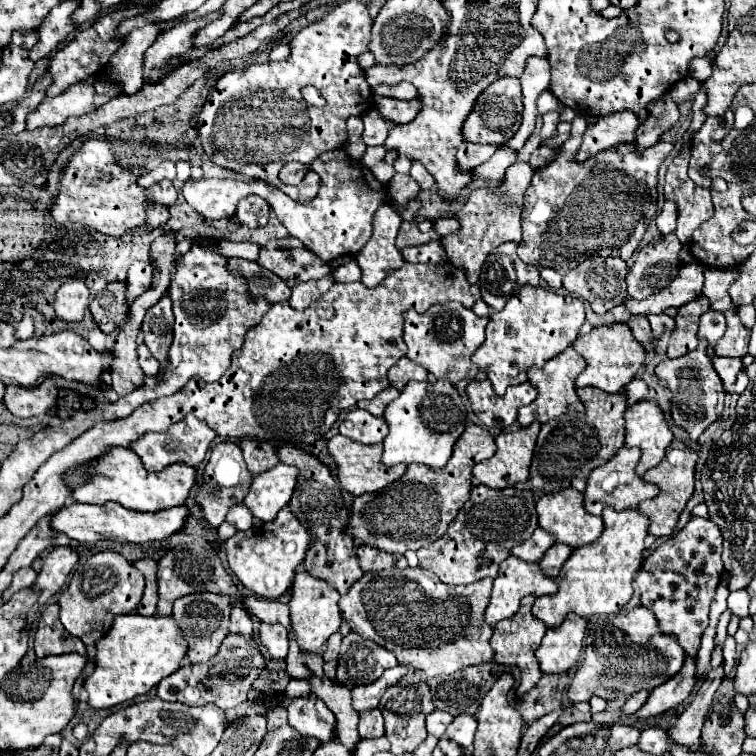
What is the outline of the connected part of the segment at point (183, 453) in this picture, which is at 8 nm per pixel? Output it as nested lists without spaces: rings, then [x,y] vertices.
[[[185,416],[181,422],[171,424],[169,430],[165,430],[161,434],[155,434],[155,432],[145,434],[145,438],[141,438],[133,446],[133,452],[141,458],[145,470],[163,470],[163,468],[167,468],[175,462],[185,462],[189,466],[199,466],[213,440],[215,440],[215,432],[209,430],[207,424],[203,424],[195,416]]]

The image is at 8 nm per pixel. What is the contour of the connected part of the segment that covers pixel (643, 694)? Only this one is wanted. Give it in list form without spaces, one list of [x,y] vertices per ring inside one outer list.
[[[641,690],[641,692],[633,694],[633,696],[625,702],[625,706],[621,708],[621,712],[623,712],[623,714],[635,714],[635,712],[645,704],[647,696],[649,696],[649,690]]]

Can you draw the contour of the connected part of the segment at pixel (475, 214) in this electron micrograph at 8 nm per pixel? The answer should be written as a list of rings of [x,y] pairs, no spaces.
[[[535,150],[531,154],[529,162],[515,162],[515,167],[507,168],[504,180],[497,188],[493,188],[493,190],[481,188],[481,190],[471,192],[465,206],[457,212],[455,218],[459,220],[461,228],[457,232],[445,236],[443,246],[445,246],[449,262],[453,266],[465,270],[467,280],[471,284],[475,284],[479,280],[481,266],[491,250],[495,250],[503,242],[515,242],[515,244],[521,242],[521,210],[523,210],[525,190],[534,174],[533,168],[543,166],[543,162],[547,162],[547,158],[551,158],[551,154],[555,154],[555,150]]]

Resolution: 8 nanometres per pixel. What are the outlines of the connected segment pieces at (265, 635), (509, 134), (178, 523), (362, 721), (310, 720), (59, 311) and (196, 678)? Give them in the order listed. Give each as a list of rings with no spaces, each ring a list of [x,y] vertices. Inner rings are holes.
[[[261,624],[261,642],[275,659],[285,659],[289,651],[287,630],[281,624]]]
[[[497,80],[491,84],[491,88],[485,88],[471,112],[471,116],[465,118],[463,122],[463,140],[465,142],[477,142],[477,144],[493,144],[493,146],[503,146],[507,140],[513,138],[521,124],[521,114],[523,114],[523,102],[521,102],[521,86],[519,80]]]
[[[107,502],[107,506],[91,506],[91,504],[69,504],[61,508],[53,516],[53,528],[57,532],[67,534],[69,538],[77,542],[97,542],[97,540],[117,540],[117,542],[131,542],[131,544],[143,544],[143,542],[155,542],[165,540],[177,532],[183,530],[185,520],[189,516],[187,506],[177,506],[171,510],[163,510],[159,514],[135,514],[133,510],[123,510],[123,506],[115,502]]]
[[[377,708],[359,712],[359,736],[362,739],[379,738],[384,735],[384,718]]]
[[[315,694],[287,702],[287,714],[289,724],[301,734],[307,734],[309,738],[319,738],[321,742],[333,740],[331,726],[335,724],[335,714]]]
[[[81,280],[65,282],[55,296],[55,314],[65,322],[81,322],[89,306],[89,288]]]
[[[227,634],[219,646],[219,652],[211,660],[201,664],[187,664],[171,674],[171,678],[159,682],[157,696],[187,706],[215,704],[221,710],[229,710],[247,698],[247,692],[253,688],[253,682],[263,672],[263,668],[265,658],[253,638],[245,638],[241,634]]]

